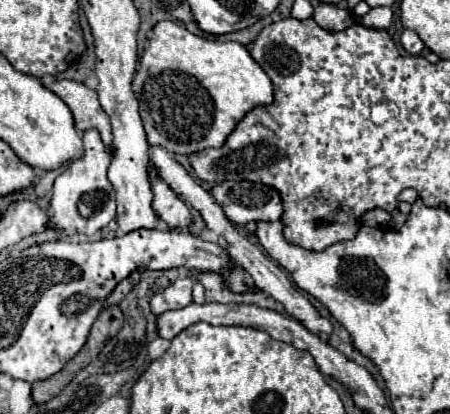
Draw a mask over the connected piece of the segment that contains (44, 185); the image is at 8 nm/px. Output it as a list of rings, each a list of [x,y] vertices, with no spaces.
[[[66,165],[56,170],[46,172],[44,178],[38,182],[35,188],[35,192],[39,198],[45,197],[52,190],[55,178],[65,170],[65,167]]]

